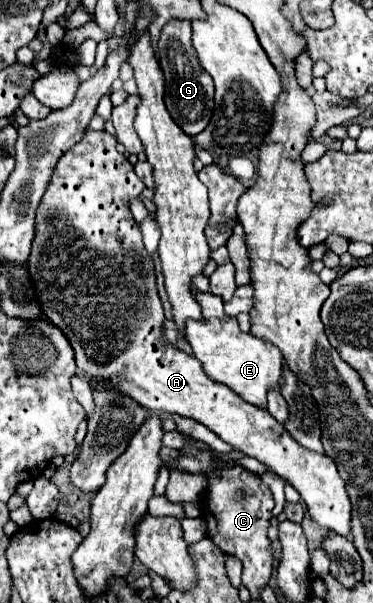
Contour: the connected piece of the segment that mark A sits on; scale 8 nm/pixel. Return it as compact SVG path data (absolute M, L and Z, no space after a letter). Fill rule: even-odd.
M87 129L83 139L59 159L43 201L39 203L37 241L33 241L27 271L43 315L63 331L63 335L75 349L77 373L89 383L109 383L121 395L127 395L135 403L143 405L143 409L147 409L149 413L177 413L181 417L203 423L233 449L239 449L249 457L259 459L273 473L291 483L305 501L313 521L317 521L331 533L353 539L351 501L347 497L345 481L339 477L335 461L325 453L303 449L303 445L299 445L287 433L287 429L283 429L283 425L271 417L267 409L247 405L247 401L235 397L235 393L231 393L227 385L211 381L193 355L163 343L161 329L165 315L155 287L153 261L143 247L141 231L129 211L129 201L137 197L143 187L145 185L135 175L133 165L125 159L123 153L117 151L117 139L107 131Z

